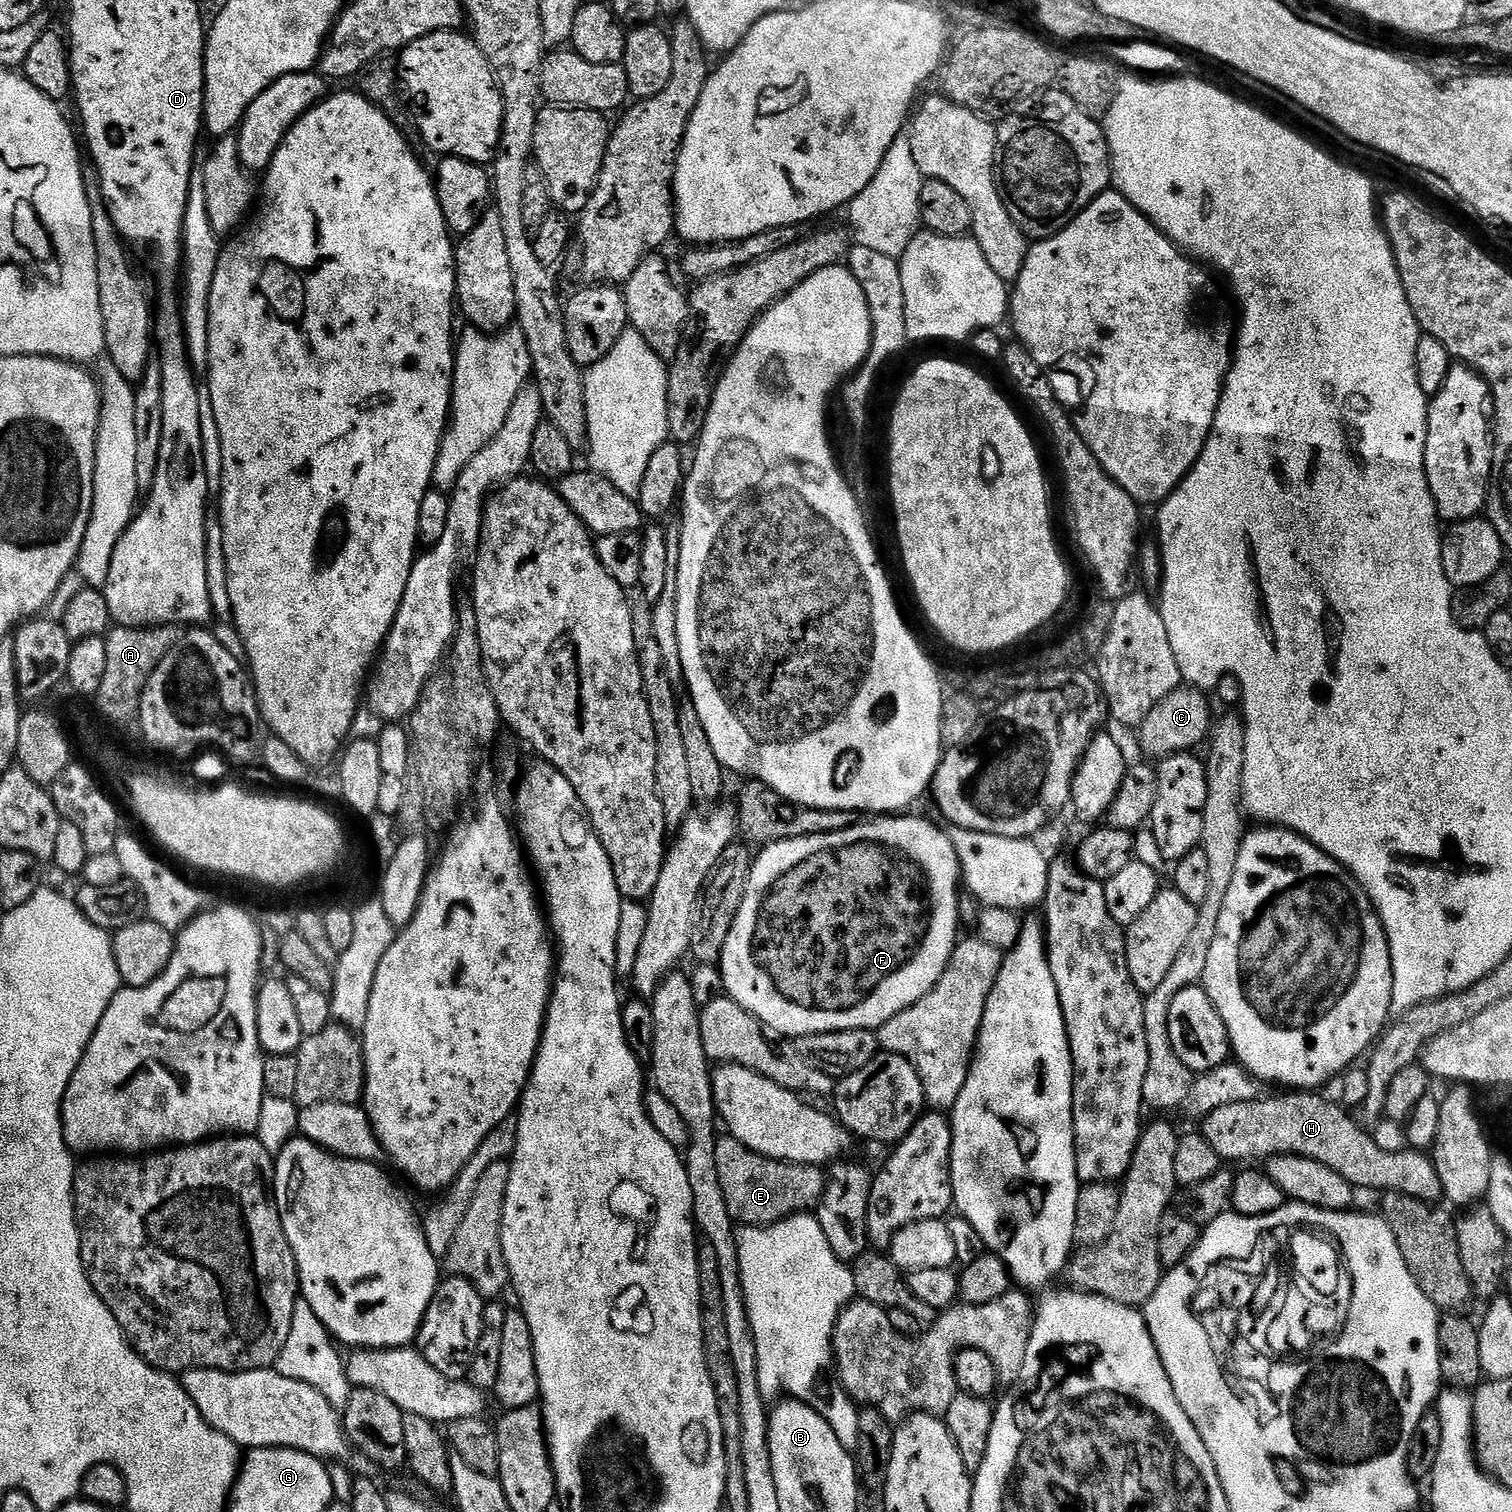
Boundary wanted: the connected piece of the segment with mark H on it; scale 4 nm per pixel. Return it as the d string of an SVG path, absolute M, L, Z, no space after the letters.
M1288 1090L1283 1094L1284 1096L1268 1096L1265 1095L1263 1098L1257 1098L1251 1100L1250 1102L1234 1102L1230 1106L1218 1106L1218 1110L1214 1110L1210 1115L1203 1117L1202 1124L1204 1124L1204 1128L1202 1127L1202 1135L1206 1138L1206 1142L1210 1142L1210 1146L1214 1146L1214 1150L1218 1150L1218 1154L1220 1155L1221 1161L1228 1162L1228 1160L1260 1160L1260 1162L1268 1161L1271 1156L1301 1156L1302 1158L1314 1158L1314 1162L1322 1162L1322 1166L1330 1166L1330 1170L1338 1170L1338 1174L1342 1174L1342 1178L1346 1178L1346 1182L1350 1182L1353 1186L1353 1189L1360 1190L1360 1188L1373 1188L1374 1191L1380 1192L1379 1194L1387 1194L1389 1192L1401 1192L1402 1194L1406 1194L1407 1196L1413 1196L1414 1198L1418 1198L1419 1200L1427 1200L1429 1202L1436 1202L1441 1199L1444 1195L1444 1191L1442 1190L1442 1178L1438 1178L1438 1170L1436 1169L1435 1162L1432 1161L1431 1155L1425 1154L1420 1150L1405 1150L1402 1152L1391 1152L1390 1150L1382 1150L1382 1146L1378 1146L1378 1142L1376 1141L1375 1135L1365 1125L1361 1124L1359 1119L1355 1115L1350 1114L1349 1109L1341 1106L1335 1099L1327 1100L1326 1097L1320 1096L1324 1094L1317 1094L1312 1090Z

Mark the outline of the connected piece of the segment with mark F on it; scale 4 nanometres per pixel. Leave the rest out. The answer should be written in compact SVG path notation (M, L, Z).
M880 814L875 818L865 819L868 820L865 824L857 822L841 832L765 844L755 853L750 878L746 882L746 894L742 898L742 906L738 906L730 938L726 938L726 946L720 951L718 969L720 968L720 976L724 979L723 991L731 996L734 1002L738 1002L738 1006L758 1017L765 1029L771 1030L777 1037L799 1038L855 1028L878 1030L887 1020L894 1018L894 1014L914 1006L923 996L930 994L930 990L934 990L934 986L942 978L961 935L962 879L959 858L951 844L949 833L944 828L942 830L920 816L908 815Z

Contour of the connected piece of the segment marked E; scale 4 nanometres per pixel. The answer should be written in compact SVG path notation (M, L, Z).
M724 1134L716 1141L714 1155L718 1157L718 1179L722 1181L722 1194L730 1206L733 1221L740 1226L766 1228L789 1220L791 1216L811 1213L824 1193L826 1172L814 1164L791 1164L750 1150L738 1138Z

